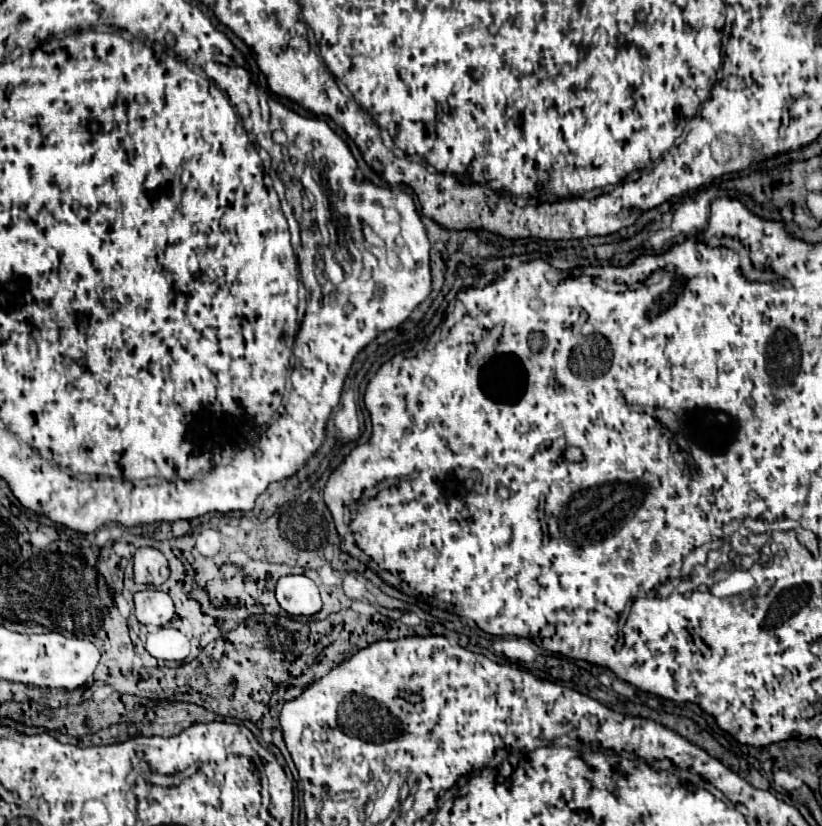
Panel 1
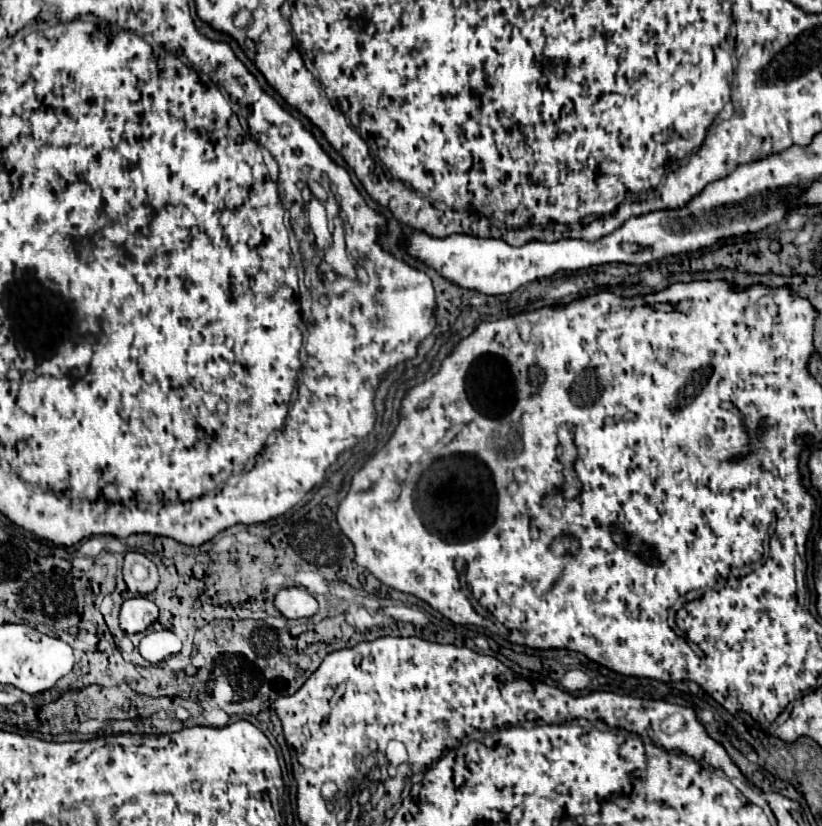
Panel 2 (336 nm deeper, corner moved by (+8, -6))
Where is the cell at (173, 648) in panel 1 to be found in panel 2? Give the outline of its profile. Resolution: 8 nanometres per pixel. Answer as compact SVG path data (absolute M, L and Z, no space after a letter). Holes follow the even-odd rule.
M153 631L145 635L139 643L139 653L149 661L149 663L161 663L167 657L175 655L181 651L181 639L173 635L171 631Z

